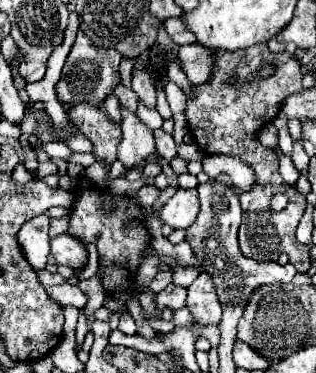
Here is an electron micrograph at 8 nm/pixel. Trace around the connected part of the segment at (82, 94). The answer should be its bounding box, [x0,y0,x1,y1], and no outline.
[55,31,121,105]

